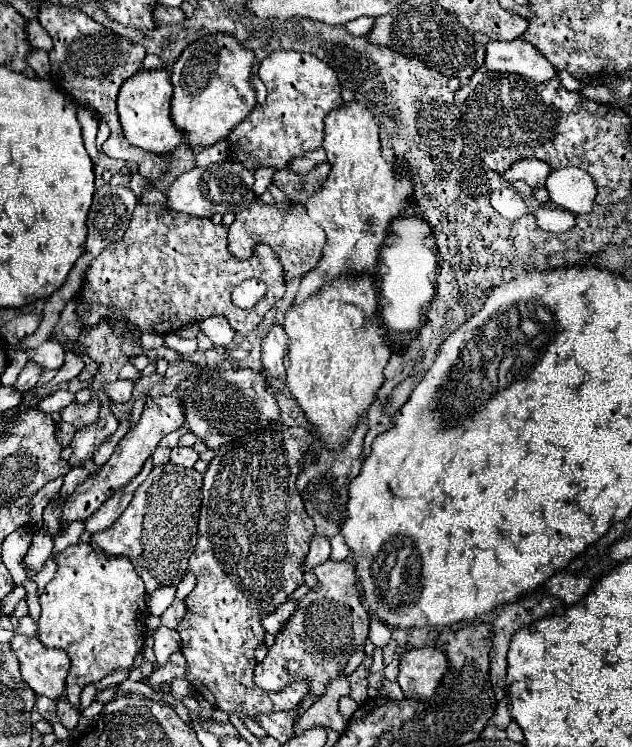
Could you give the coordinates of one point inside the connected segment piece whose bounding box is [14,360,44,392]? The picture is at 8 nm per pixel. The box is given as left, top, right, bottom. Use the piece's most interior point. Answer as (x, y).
(29, 377)

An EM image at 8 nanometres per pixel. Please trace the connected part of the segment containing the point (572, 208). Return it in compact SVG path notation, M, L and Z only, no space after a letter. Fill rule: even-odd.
M580 168L552 170L546 180L550 202L574 214L590 212L596 204L596 182Z

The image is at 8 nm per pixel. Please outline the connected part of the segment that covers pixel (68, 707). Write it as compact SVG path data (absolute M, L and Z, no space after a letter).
M58 698L56 700L56 708L58 708L58 718L60 722L72 730L76 724L78 724L78 718L80 718L80 708L72 708L72 704L68 704L68 700L64 698Z

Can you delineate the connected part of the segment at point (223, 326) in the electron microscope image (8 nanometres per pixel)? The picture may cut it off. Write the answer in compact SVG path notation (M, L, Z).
M210 316L198 322L200 330L216 344L216 346L228 346L234 340L234 330L230 328L228 320L224 316Z

